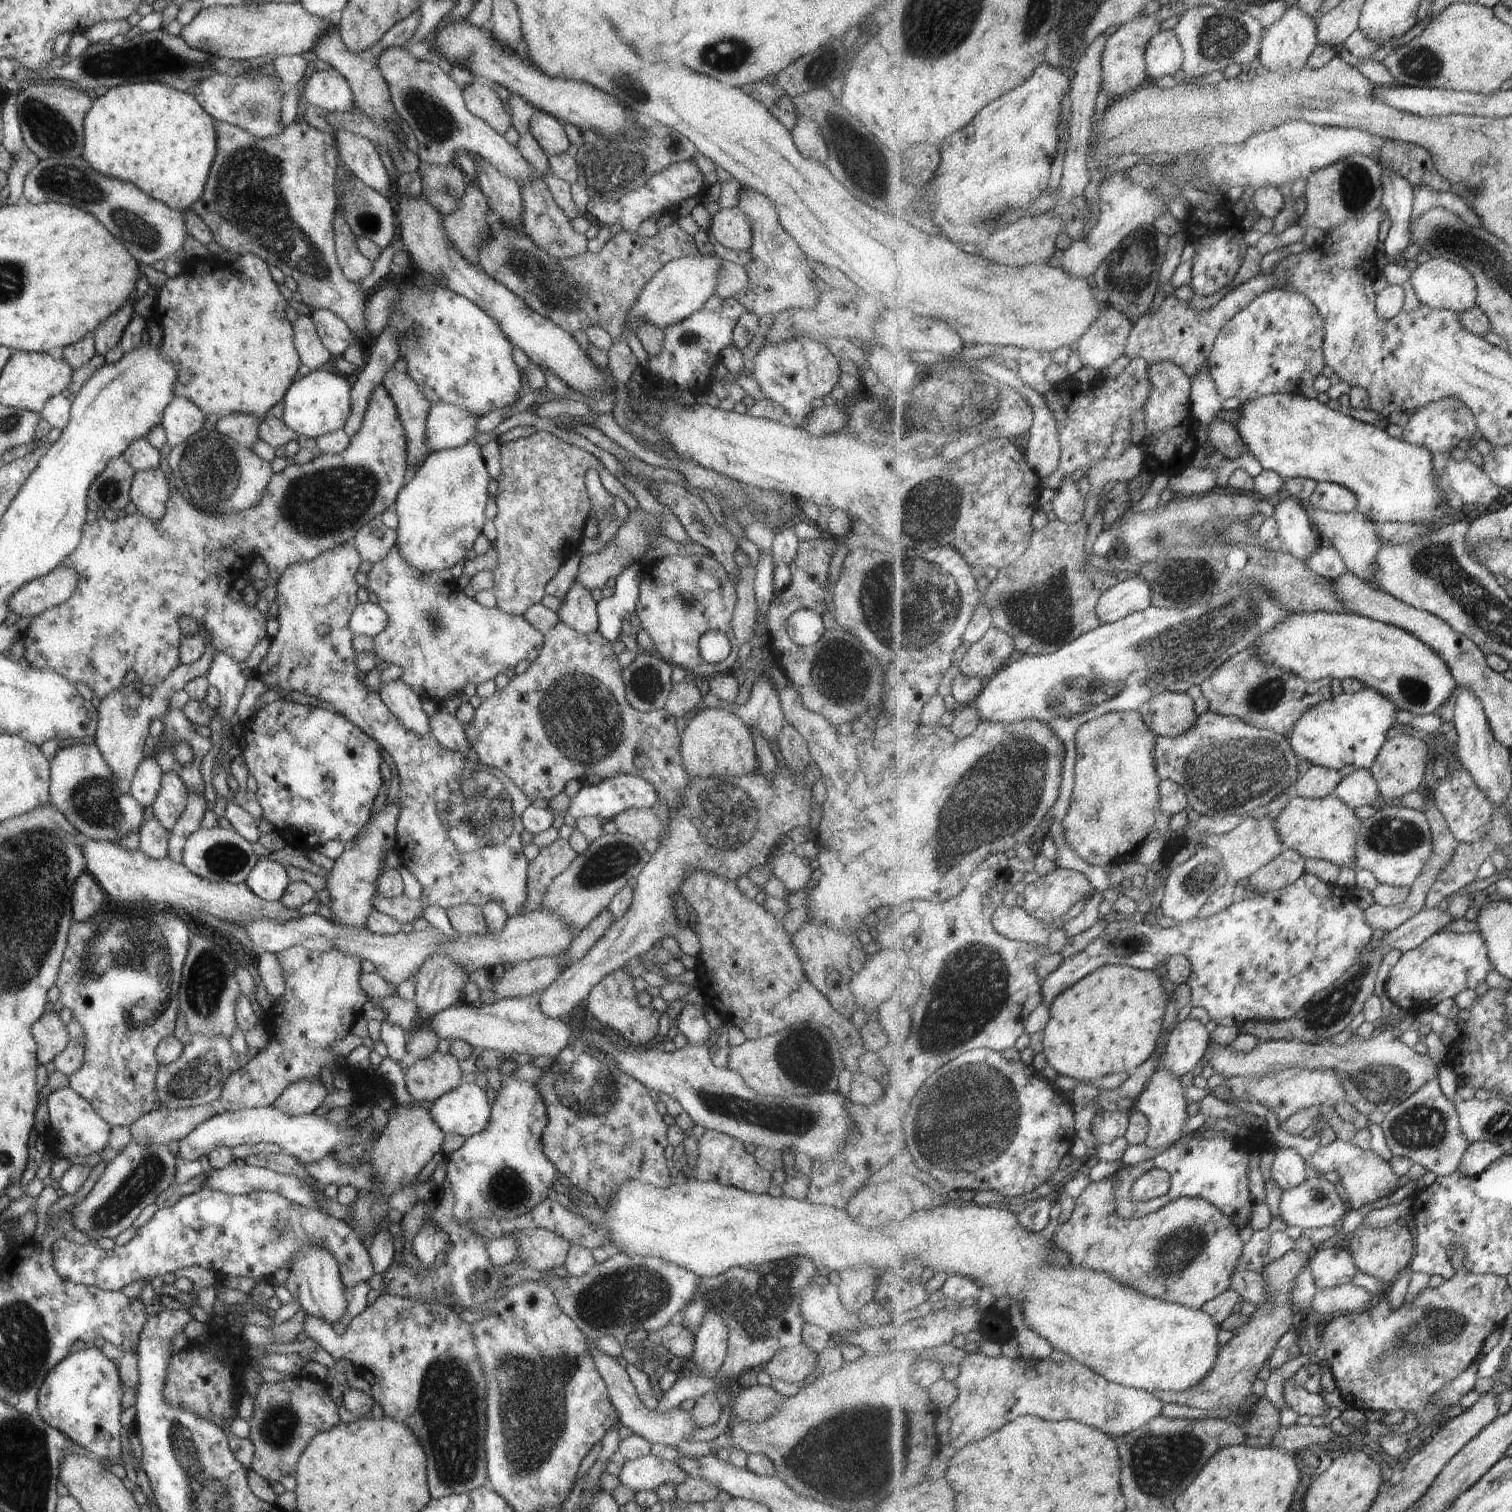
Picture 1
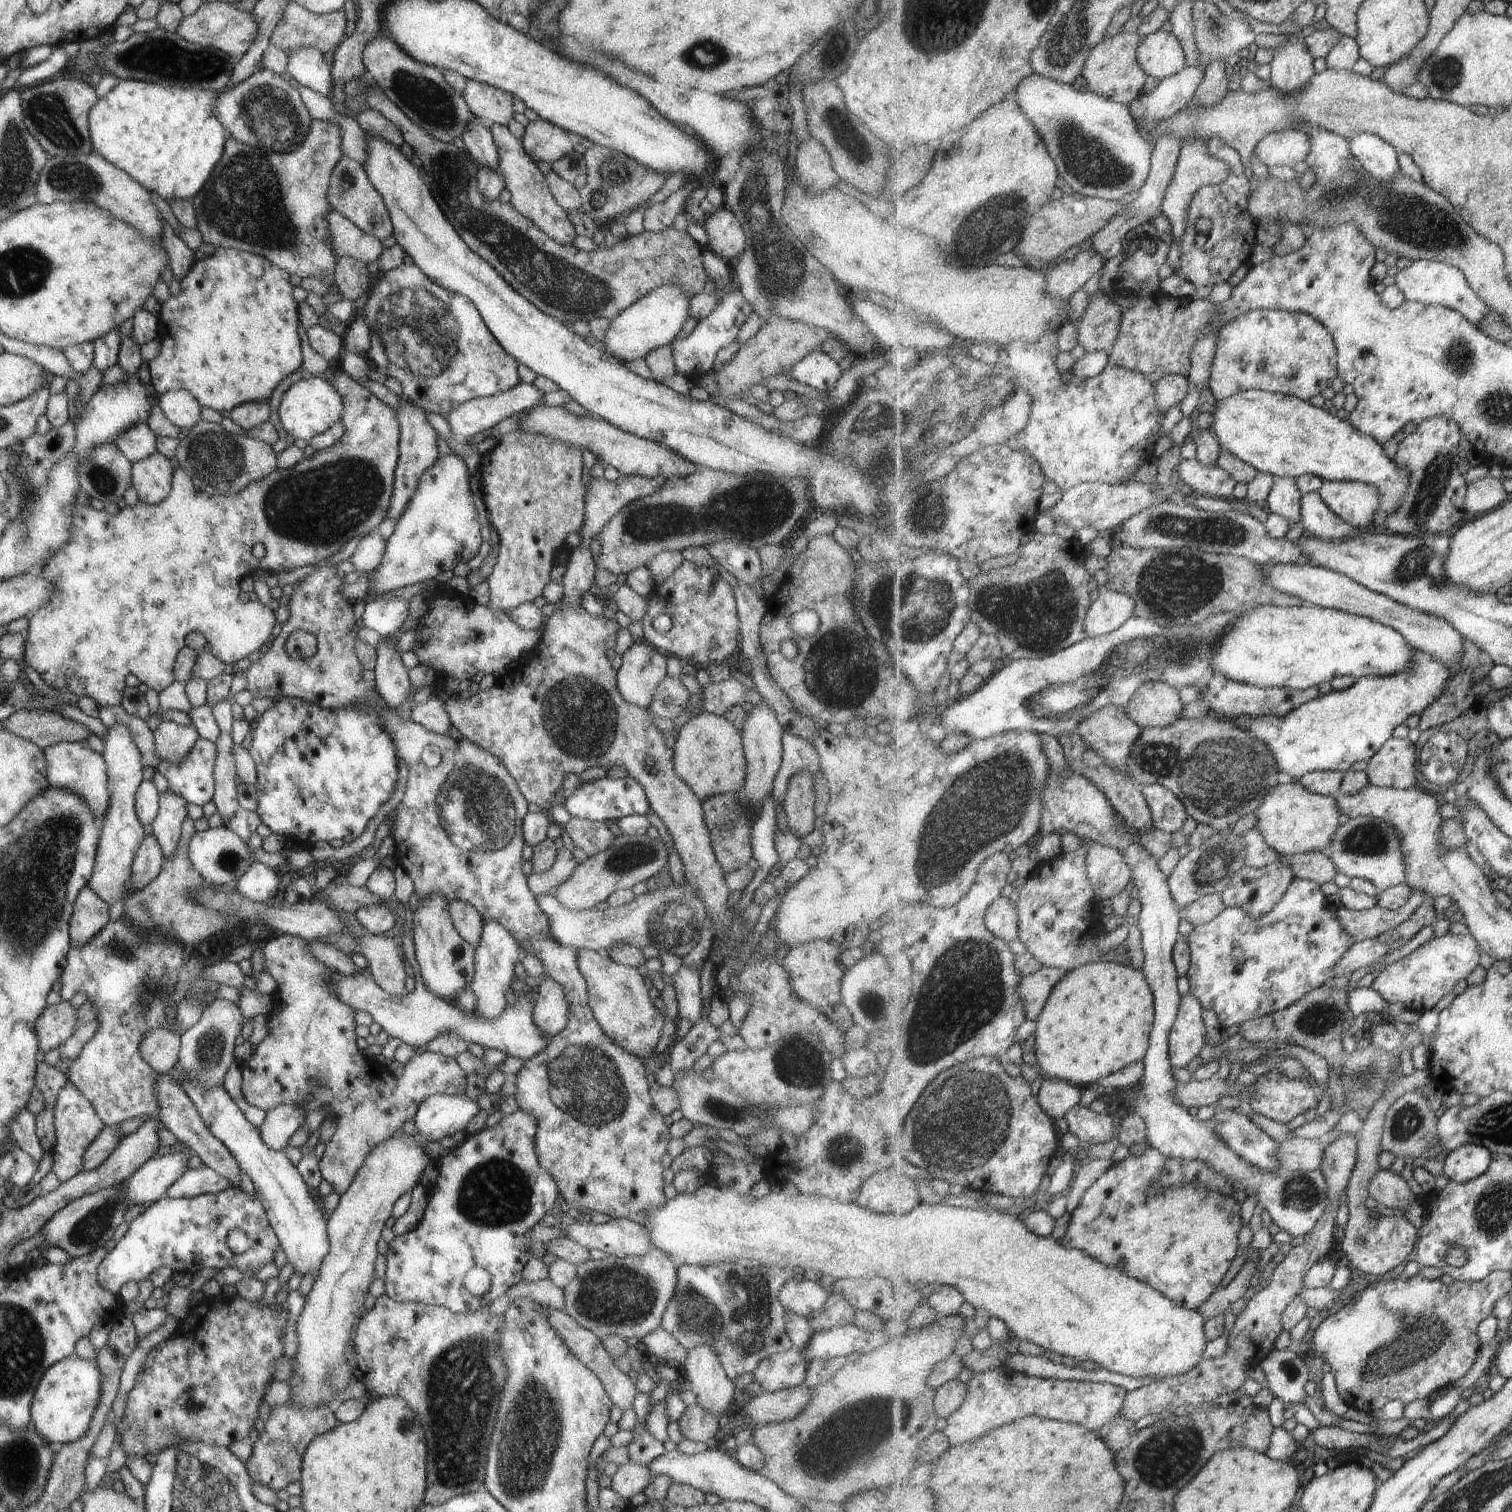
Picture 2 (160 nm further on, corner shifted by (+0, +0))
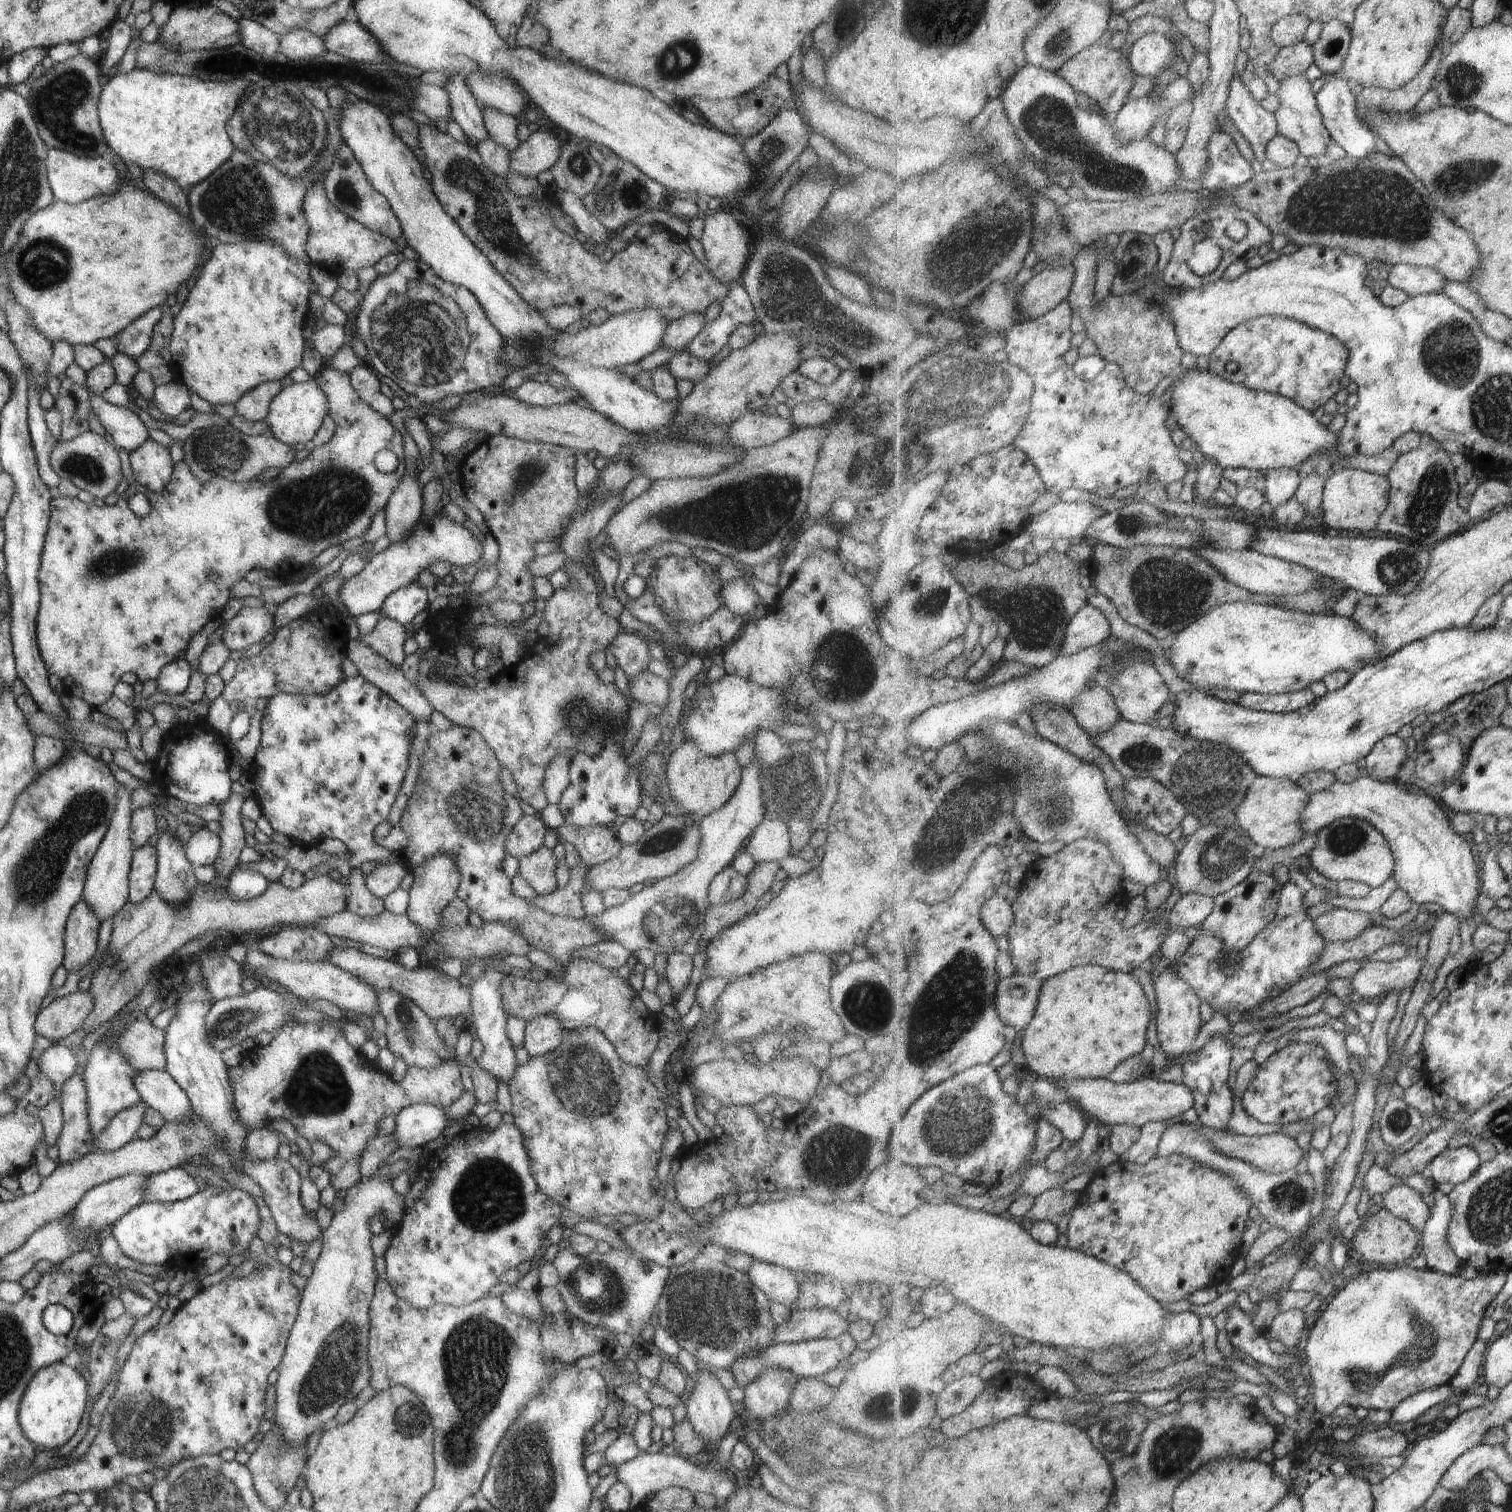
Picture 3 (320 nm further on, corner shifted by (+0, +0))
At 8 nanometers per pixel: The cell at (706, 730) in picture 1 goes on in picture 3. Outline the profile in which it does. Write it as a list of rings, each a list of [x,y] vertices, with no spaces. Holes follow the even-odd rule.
[[[685,739],[669,755],[667,763],[664,764],[664,775],[671,798],[685,813],[700,820],[727,802],[739,784],[741,769],[733,753],[724,752],[719,756],[707,756],[700,753],[691,741]]]

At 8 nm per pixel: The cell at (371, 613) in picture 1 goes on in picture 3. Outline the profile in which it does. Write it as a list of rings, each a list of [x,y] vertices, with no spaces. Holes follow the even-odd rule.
[[[415,579],[409,585],[390,592],[380,606],[379,615],[395,619],[402,627],[421,612],[427,611],[430,595]]]

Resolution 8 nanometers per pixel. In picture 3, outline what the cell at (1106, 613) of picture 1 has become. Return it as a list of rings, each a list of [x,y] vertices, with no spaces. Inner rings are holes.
[[[1087,603],[1071,619],[1065,640],[1062,642],[1060,655],[1074,655],[1099,643],[1103,644],[1111,636],[1109,620],[1103,616],[1101,610]]]

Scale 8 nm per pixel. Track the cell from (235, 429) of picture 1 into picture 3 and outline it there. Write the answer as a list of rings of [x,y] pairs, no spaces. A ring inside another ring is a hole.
[[[267,381],[254,386],[234,402],[236,413],[251,422],[263,421],[271,399],[282,388],[281,381]]]

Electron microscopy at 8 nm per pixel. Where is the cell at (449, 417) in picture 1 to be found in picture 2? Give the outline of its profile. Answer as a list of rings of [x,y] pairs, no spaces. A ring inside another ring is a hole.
[[[520,380],[515,386],[512,386],[511,389],[507,389],[506,391],[488,397],[469,399],[463,404],[451,409],[448,413],[443,415],[443,418],[450,426],[453,437],[459,441],[464,441],[470,436],[477,434],[477,432],[489,429],[501,419],[517,413],[523,413],[531,407],[539,405],[542,394],[540,390],[537,390],[537,388],[533,386],[533,383],[524,383]]]

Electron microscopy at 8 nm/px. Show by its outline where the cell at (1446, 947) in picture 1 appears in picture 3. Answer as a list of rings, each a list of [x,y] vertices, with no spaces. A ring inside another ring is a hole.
[[[1414,951],[1397,961],[1367,961],[1352,977],[1349,977],[1352,985],[1351,992],[1357,992],[1362,998],[1381,999],[1385,998],[1391,991],[1399,993],[1407,986],[1413,988],[1414,984],[1421,979],[1422,968],[1425,963],[1426,958],[1419,958]]]

